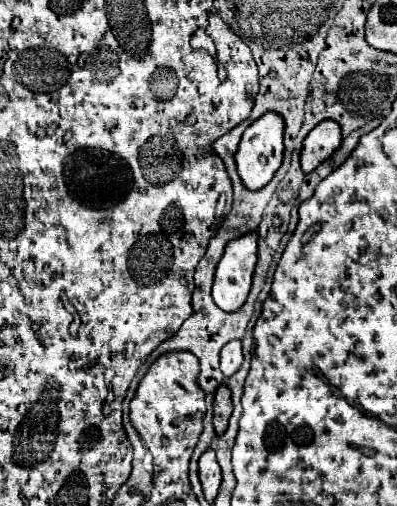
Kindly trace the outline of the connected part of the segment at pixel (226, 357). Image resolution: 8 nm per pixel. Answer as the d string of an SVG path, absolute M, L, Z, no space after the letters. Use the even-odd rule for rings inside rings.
M231 340L223 346L221 350L221 372L225 376L231 376L239 370L243 362L243 354L241 354L241 342L239 340Z

